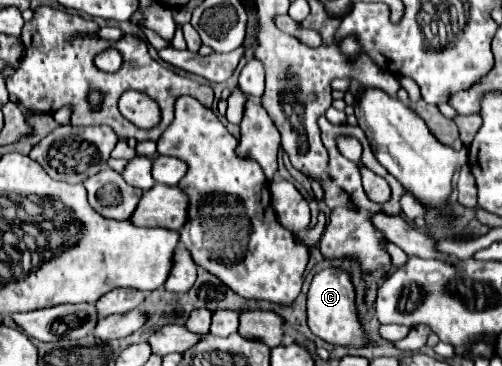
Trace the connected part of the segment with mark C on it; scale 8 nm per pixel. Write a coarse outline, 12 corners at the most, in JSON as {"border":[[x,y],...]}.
{"border":[[318,272],[308,326],[336,346],[366,346],[350,276]]}

